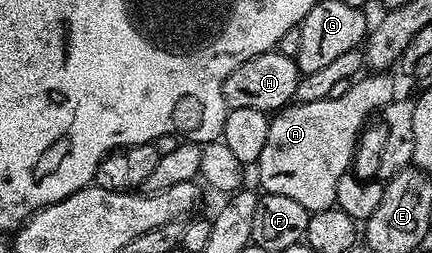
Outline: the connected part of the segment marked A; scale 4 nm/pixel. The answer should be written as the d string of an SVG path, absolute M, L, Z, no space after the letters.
M375 71L367 75L371 77L360 76L358 79L352 80L349 91L341 99L326 97L313 103L301 101L278 110L271 117L269 139L265 139L265 147L261 150L257 162L259 181L263 184L262 192L286 195L289 199L301 203L301 207L305 207L310 214L336 208L337 183L340 181L341 175L345 175L352 168L351 160L355 157L355 144L359 141L359 132L362 131L367 116L374 109L382 110L396 100L395 81L390 77L391 75L387 71Z

